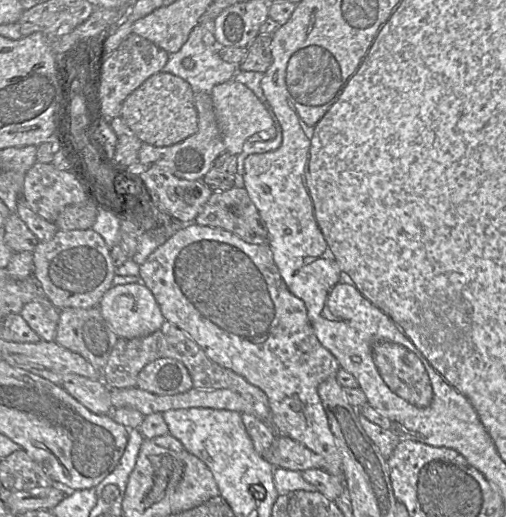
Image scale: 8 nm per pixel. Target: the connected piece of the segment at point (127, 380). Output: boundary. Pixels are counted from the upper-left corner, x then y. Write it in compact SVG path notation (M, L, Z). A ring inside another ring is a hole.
M167 320L159 330L146 337L118 338L102 370L102 381L110 389L135 388L141 370L147 364L160 358L175 359L184 364L192 378L193 387L196 389L227 389L268 406L268 397L263 390L250 384L232 370L223 368L210 360L196 342Z

